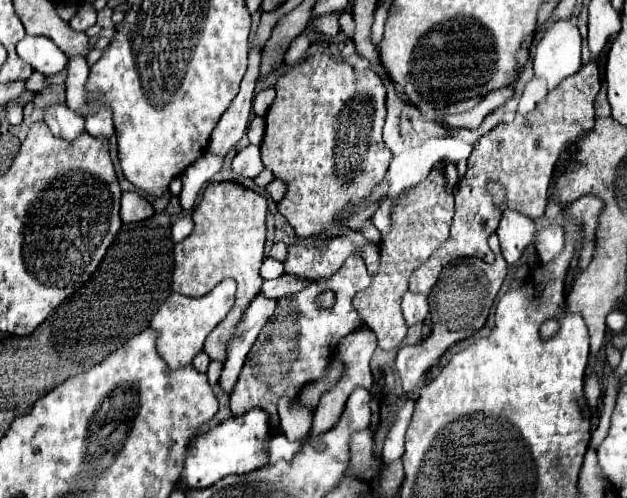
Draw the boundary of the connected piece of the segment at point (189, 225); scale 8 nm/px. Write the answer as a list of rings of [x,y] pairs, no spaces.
[[[185,214],[185,216],[177,218],[177,220],[173,222],[173,226],[171,226],[173,240],[175,240],[175,242],[183,240],[185,236],[189,236],[189,234],[191,234],[191,230],[193,230],[193,220],[191,220],[191,216],[189,216],[189,214]]]

